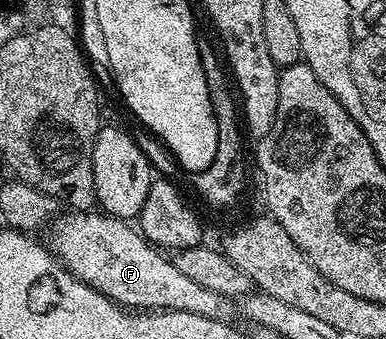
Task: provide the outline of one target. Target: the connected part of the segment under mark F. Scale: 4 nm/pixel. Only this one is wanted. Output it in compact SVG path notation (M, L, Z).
M69 210L67 214L65 219L57 218L51 224L50 250L75 279L101 291L108 299L115 299L125 309L147 309L152 313L185 311L211 319L225 314L226 303L221 295L190 281L190 277L182 277L175 262L149 243L131 222L114 219L107 213L100 216Z

